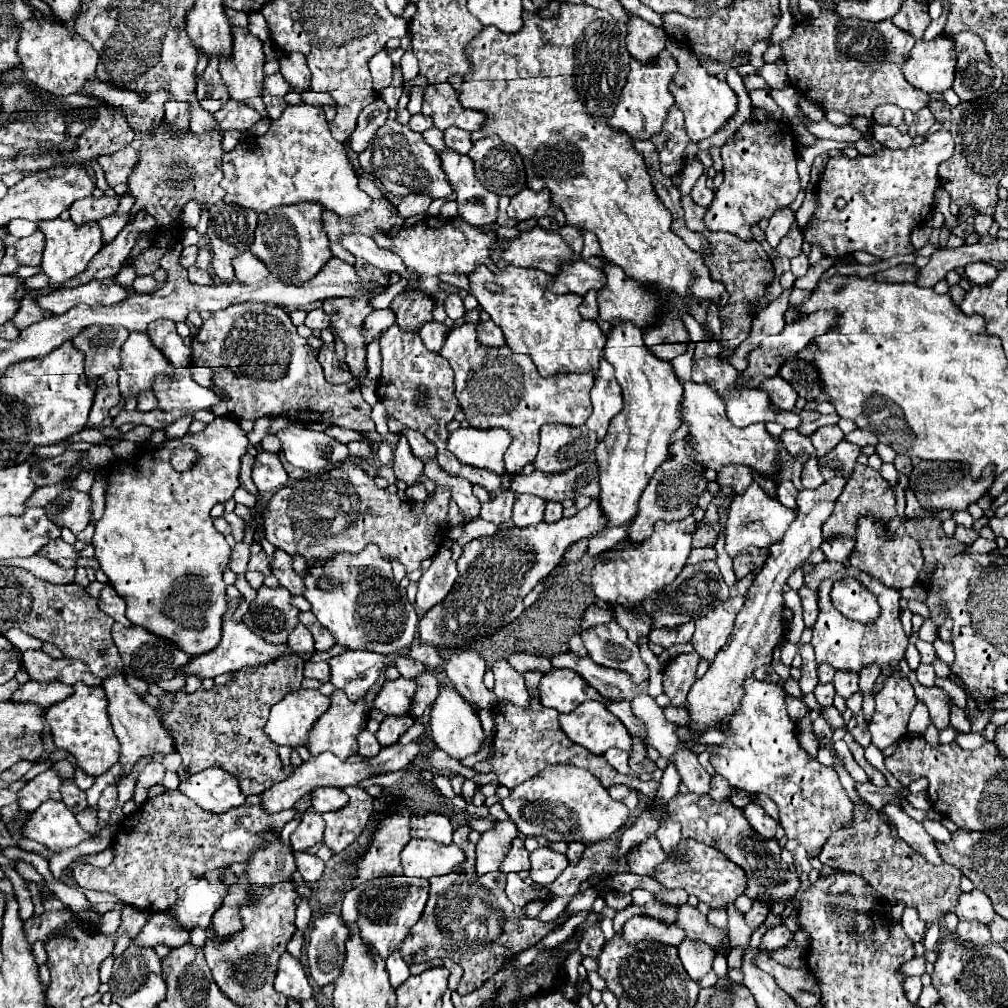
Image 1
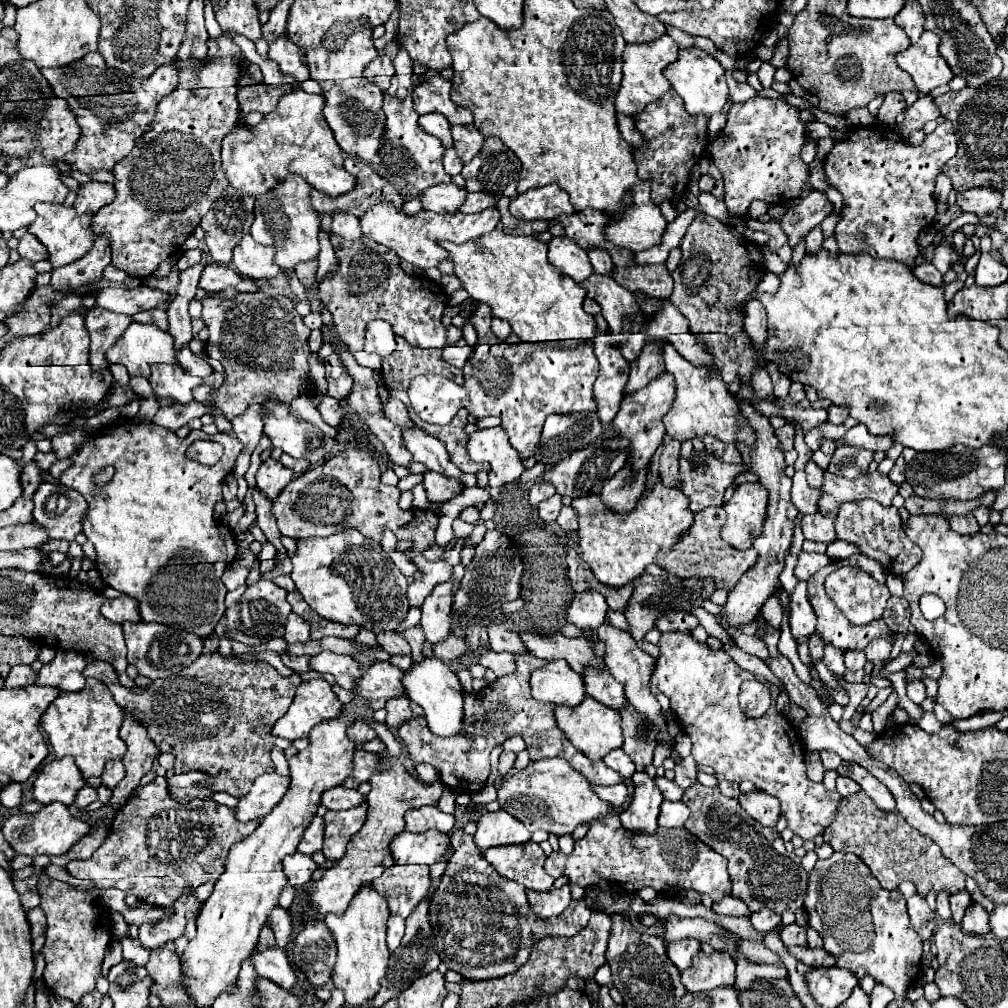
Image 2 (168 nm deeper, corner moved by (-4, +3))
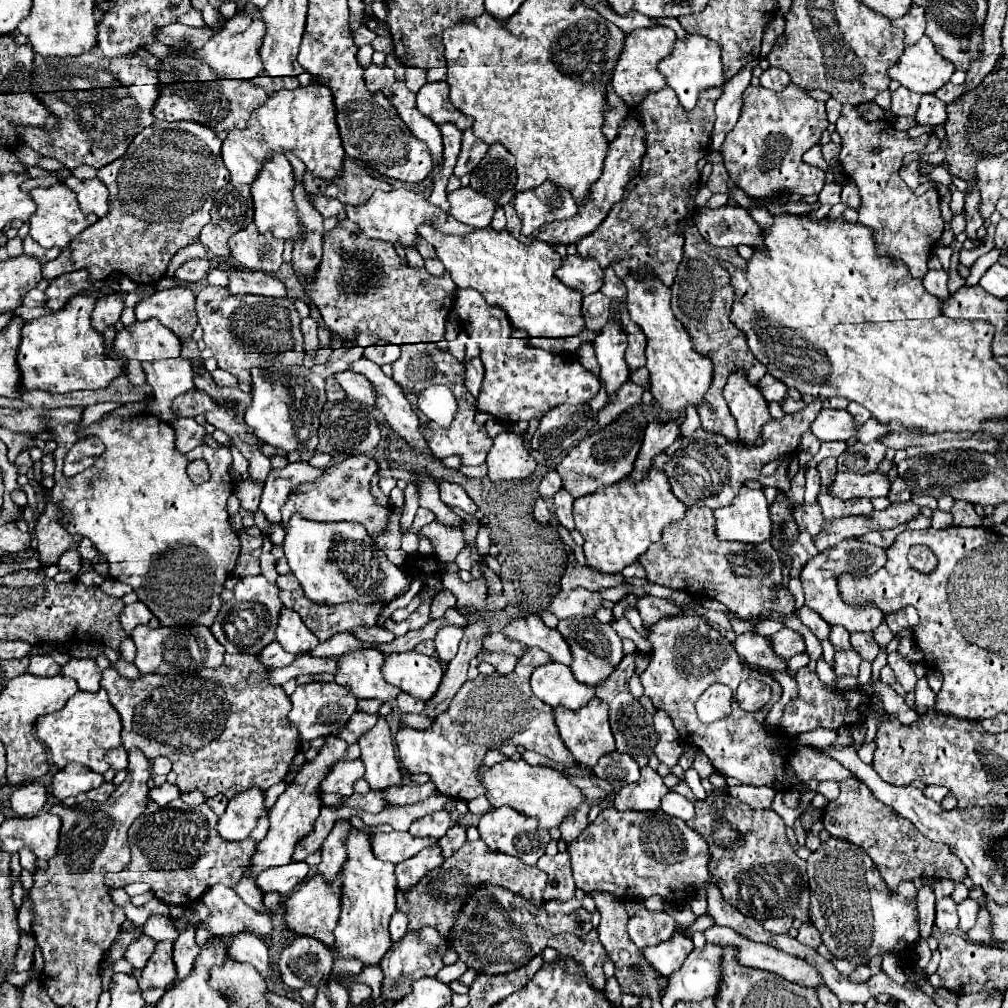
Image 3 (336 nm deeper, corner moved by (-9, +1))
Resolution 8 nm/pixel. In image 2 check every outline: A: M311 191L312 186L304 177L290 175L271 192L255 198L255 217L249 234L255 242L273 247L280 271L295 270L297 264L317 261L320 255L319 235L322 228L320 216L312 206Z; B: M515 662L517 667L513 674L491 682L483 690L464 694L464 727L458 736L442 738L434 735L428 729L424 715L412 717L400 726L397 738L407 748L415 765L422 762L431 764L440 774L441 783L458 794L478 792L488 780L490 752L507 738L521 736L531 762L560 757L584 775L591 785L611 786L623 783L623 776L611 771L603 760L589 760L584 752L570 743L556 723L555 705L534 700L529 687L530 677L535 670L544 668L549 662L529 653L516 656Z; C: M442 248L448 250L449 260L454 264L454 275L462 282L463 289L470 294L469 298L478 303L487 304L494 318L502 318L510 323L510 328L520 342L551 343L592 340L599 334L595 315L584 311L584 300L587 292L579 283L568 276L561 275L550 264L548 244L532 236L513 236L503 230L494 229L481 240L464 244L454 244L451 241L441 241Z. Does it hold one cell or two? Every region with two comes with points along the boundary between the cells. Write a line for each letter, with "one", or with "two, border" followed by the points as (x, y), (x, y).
A: one
B: one
C: one

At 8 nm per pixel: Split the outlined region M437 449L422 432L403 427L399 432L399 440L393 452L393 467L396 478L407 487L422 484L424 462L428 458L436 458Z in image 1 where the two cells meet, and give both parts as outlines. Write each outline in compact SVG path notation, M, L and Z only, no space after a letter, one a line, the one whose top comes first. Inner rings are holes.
M403 427L399 432L399 435L405 437L408 441L409 447L416 458L420 458L422 462L425 459L436 458L437 449L433 446L431 441L426 439L422 432L410 428Z
M399 435L393 455L393 462L390 466L393 467L396 478L403 481L407 487L418 483L422 484L420 477L423 474L424 462L414 456L408 441L402 435Z

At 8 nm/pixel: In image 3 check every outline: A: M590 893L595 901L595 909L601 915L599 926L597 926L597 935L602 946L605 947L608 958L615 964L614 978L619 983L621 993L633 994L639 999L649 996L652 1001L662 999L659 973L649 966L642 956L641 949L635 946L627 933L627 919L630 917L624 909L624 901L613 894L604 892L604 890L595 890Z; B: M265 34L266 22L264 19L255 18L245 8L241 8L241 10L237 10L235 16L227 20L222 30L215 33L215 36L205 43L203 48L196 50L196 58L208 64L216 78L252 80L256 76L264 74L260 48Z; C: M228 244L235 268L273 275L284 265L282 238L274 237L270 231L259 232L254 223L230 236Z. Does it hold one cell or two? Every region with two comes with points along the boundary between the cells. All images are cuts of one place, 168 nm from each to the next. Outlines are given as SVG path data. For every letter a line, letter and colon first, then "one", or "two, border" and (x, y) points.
A: one
B: one
C: one

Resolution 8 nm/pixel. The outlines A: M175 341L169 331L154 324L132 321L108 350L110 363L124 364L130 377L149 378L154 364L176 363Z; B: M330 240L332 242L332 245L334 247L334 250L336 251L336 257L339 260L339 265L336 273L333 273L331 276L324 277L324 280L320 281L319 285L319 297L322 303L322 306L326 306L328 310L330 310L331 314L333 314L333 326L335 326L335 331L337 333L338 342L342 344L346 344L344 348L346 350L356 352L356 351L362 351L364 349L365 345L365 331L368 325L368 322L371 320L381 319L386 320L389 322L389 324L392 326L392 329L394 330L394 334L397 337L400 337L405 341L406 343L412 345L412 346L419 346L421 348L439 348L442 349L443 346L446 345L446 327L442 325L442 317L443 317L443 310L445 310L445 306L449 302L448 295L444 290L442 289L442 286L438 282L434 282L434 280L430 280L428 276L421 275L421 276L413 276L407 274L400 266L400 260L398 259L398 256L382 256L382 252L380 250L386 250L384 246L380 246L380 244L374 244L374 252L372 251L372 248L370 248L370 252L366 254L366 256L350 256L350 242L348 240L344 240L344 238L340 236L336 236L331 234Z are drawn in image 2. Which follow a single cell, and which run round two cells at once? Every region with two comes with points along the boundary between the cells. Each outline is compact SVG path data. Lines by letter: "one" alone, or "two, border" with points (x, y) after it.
A: one
B: one

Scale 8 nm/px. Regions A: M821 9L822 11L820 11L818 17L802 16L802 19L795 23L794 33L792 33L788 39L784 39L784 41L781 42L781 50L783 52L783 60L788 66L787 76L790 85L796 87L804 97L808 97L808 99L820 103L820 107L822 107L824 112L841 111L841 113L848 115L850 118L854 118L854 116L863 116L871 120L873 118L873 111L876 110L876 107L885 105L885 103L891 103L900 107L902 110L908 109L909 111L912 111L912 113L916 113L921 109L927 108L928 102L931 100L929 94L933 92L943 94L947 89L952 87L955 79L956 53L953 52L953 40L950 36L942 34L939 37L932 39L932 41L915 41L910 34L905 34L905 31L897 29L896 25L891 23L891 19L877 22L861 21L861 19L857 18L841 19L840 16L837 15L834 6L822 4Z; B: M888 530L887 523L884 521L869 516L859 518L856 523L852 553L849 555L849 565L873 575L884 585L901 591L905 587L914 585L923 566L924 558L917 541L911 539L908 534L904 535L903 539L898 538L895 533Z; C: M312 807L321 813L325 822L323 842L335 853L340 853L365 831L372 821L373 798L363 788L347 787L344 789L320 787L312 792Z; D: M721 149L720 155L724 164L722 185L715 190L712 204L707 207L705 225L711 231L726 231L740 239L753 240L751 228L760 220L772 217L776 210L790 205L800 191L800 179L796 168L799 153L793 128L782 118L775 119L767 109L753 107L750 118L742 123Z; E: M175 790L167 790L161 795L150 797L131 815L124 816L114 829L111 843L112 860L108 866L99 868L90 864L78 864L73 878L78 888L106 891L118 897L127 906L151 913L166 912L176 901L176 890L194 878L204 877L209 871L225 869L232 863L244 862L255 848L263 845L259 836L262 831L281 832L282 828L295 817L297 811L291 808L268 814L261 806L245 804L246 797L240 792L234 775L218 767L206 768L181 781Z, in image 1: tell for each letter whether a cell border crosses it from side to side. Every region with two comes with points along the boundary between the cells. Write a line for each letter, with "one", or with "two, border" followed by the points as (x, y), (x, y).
A: two, border (916, 41), (901, 63), (900, 70), (904, 78), (912, 86), (928, 94)
B: one
C: two, border (343, 789), (348, 802), (342, 808), (329, 810), (322, 814)
D: one
E: two, border (176, 790), (185, 794), (197, 806), (212, 812), (224, 811), (233, 806), (244, 804)

